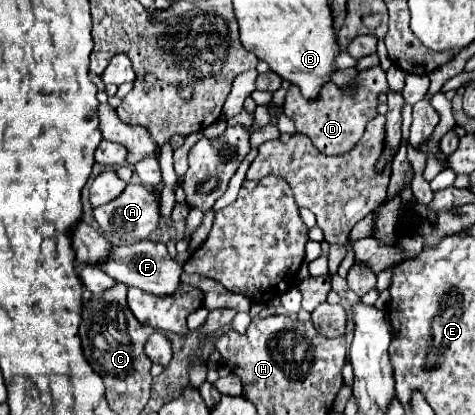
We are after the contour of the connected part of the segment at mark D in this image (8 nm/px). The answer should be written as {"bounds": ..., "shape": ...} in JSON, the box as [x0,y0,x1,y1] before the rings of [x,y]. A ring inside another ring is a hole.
{"bounds":[285,66,389,154],"shape":[[[373,66],[369,70],[363,70],[357,74],[357,78],[347,86],[339,88],[333,82],[325,82],[317,98],[303,98],[299,94],[299,88],[291,84],[285,96],[285,116],[295,122],[295,128],[299,134],[305,134],[311,138],[311,142],[327,154],[339,154],[351,150],[359,138],[363,136],[363,130],[367,122],[377,114],[377,94],[389,92],[385,72],[379,66]]]}

